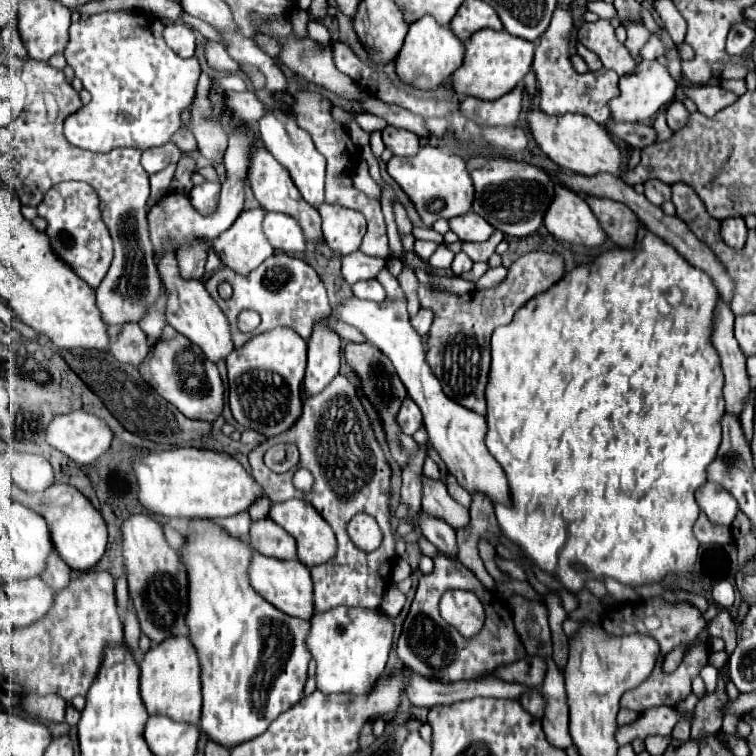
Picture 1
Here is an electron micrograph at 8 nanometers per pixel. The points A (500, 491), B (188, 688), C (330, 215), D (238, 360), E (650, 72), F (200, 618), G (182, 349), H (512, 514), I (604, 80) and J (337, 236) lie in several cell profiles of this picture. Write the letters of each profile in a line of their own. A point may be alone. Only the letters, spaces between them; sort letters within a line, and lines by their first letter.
A
B
C J
D
E
F
G
H
I

